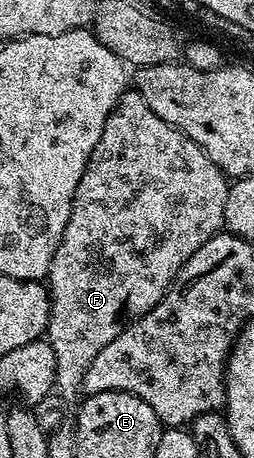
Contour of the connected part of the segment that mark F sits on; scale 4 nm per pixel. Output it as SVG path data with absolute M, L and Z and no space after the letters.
M126 89L121 94L103 125L103 137L99 137L83 177L79 177L71 217L47 276L47 338L51 349L55 349L55 387L64 399L73 401L77 391L79 395L91 361L121 332L125 311L129 317L146 315L176 284L177 275L189 258L225 227L228 192L227 177L198 143L163 121L136 89Z

